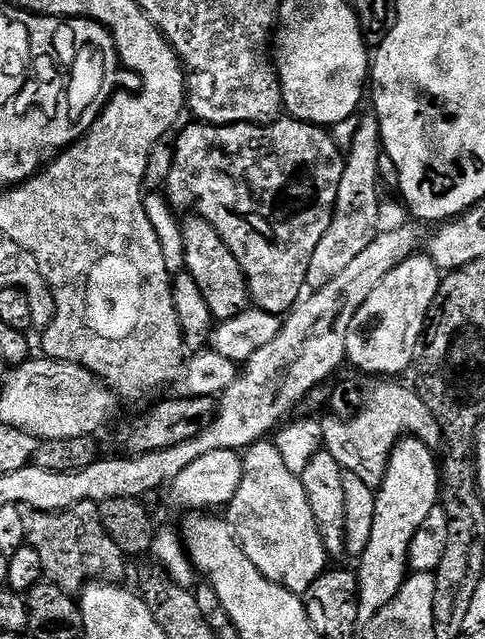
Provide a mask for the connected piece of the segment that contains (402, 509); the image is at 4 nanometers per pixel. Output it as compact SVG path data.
M406 435L399 441L388 459L388 467L385 475L382 476L382 484L376 489L376 520L372 522L372 539L368 539L368 547L356 566L358 601L362 604L362 610L358 616L359 622L371 621L378 614L378 610L392 603L392 599L407 579L412 539L416 531L420 531L426 516L432 512L432 507L440 504L440 461L438 457L434 458L434 453L435 450L425 445L420 438Z

